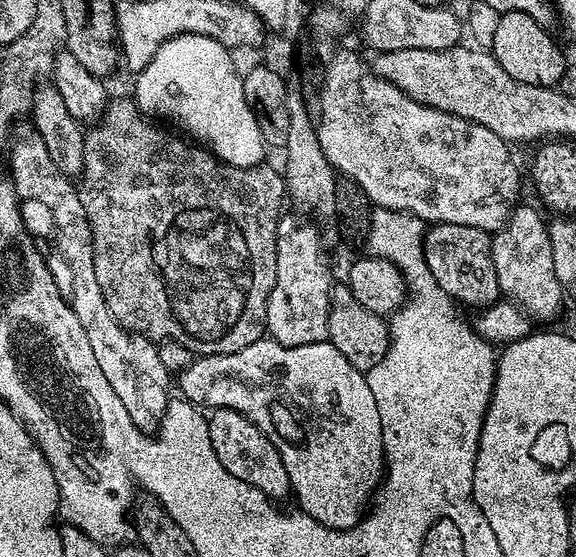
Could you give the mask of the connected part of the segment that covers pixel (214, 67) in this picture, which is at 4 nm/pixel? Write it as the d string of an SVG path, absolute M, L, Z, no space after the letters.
M175 36L160 46L153 54L152 61L134 77L133 99L135 105L148 117L168 116L173 123L180 124L192 141L198 142L208 152L212 152L222 163L248 168L264 163L266 156L263 155L269 152L269 146L263 141L261 128L257 126L255 115L245 98L240 69L235 69L231 56L232 53L224 44L208 36Z

